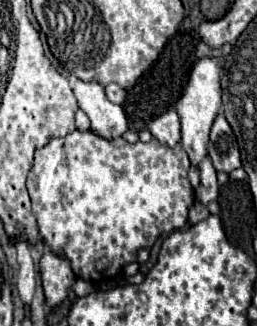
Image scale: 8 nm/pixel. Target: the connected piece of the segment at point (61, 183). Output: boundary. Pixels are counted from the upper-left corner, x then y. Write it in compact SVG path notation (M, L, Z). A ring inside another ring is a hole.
M74 130L68 136L52 138L44 148L36 150L26 188L44 242L52 252L66 256L72 262L78 278L98 282L120 274L126 264L136 262L136 254L142 248L152 248L160 236L186 226L188 210L194 204L188 168L190 160L186 158L182 144L170 148L162 146L156 138L148 144L128 144L124 138L106 140L92 130Z

